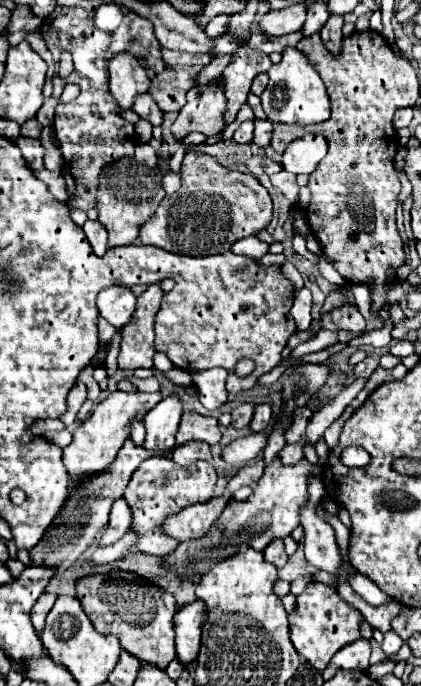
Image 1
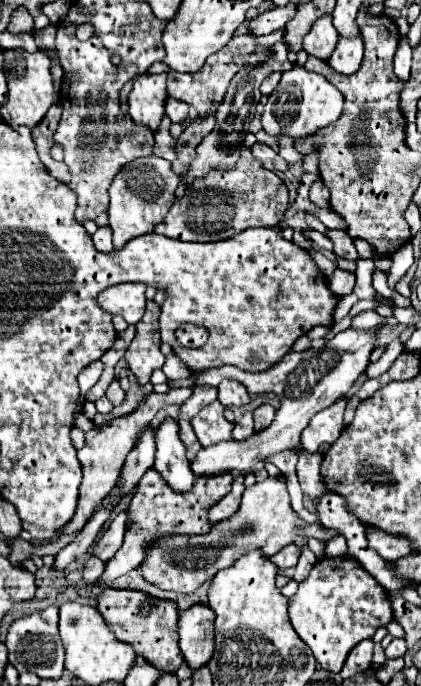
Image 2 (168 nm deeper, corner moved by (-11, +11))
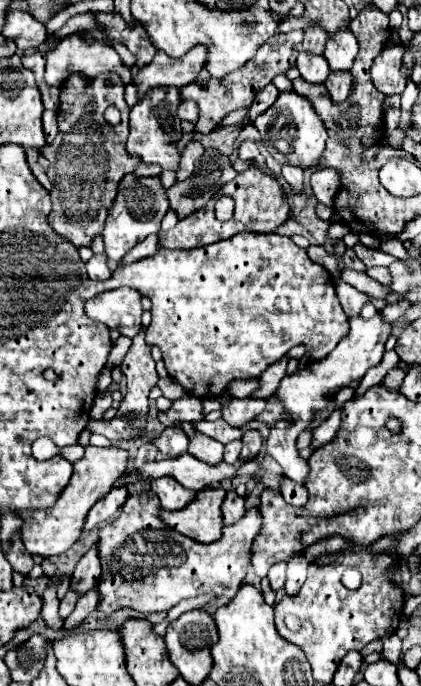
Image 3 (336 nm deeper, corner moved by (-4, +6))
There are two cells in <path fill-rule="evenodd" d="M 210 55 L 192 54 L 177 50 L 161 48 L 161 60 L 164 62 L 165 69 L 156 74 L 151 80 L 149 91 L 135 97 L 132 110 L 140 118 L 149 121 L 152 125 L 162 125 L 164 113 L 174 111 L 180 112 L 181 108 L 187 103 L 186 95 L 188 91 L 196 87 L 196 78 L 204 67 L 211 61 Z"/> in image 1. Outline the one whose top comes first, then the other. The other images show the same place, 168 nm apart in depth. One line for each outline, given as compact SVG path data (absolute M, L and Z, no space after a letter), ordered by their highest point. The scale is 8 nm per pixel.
M161 48L165 69L151 80L148 94L164 113L180 112L187 103L188 91L196 87L196 78L211 61L210 55L192 54Z
M142 93L135 97L132 110L137 113L140 118L149 121L152 125L162 125L162 117L164 112L157 106L156 101L152 99L152 96L146 93Z

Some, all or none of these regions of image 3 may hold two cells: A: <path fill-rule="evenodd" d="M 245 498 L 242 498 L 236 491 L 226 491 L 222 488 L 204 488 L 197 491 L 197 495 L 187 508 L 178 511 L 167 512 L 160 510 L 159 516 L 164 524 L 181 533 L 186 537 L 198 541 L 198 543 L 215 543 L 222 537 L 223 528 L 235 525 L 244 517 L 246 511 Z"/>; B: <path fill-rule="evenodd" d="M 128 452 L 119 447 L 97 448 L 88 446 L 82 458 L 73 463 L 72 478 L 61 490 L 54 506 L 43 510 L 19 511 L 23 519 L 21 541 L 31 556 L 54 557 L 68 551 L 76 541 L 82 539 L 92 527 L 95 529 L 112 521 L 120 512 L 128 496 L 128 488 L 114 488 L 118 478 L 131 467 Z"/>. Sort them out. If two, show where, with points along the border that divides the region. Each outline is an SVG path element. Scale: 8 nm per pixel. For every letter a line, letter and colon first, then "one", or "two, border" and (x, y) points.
A: two, border (227, 491), (220, 507), (222, 521), (225, 525)
B: two, border (113, 488), (102, 496), (87, 512), (82, 528), (84, 533)

